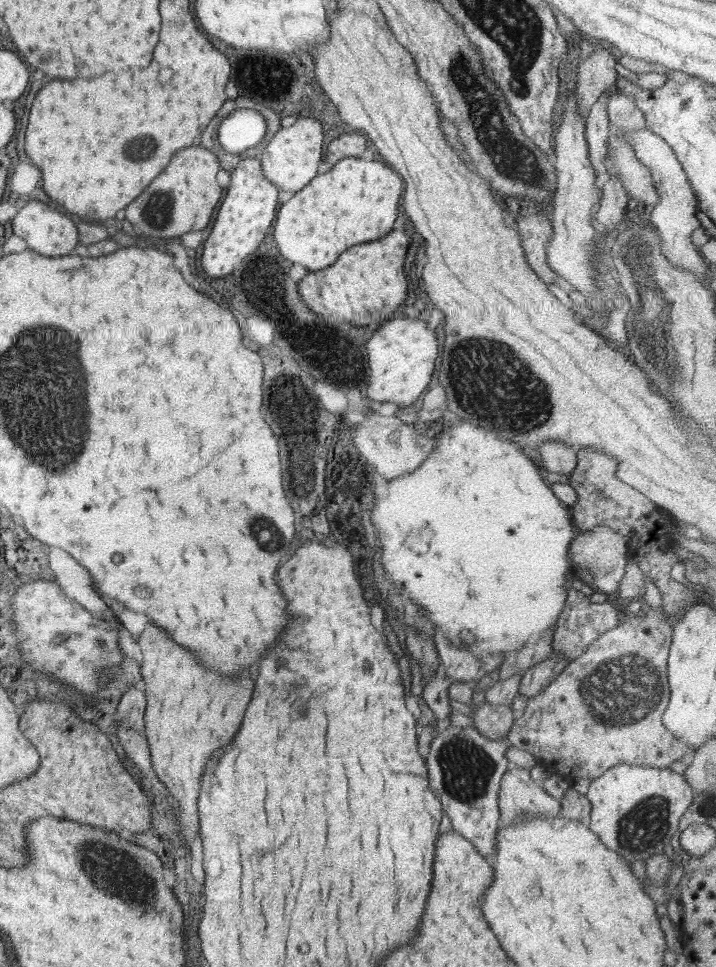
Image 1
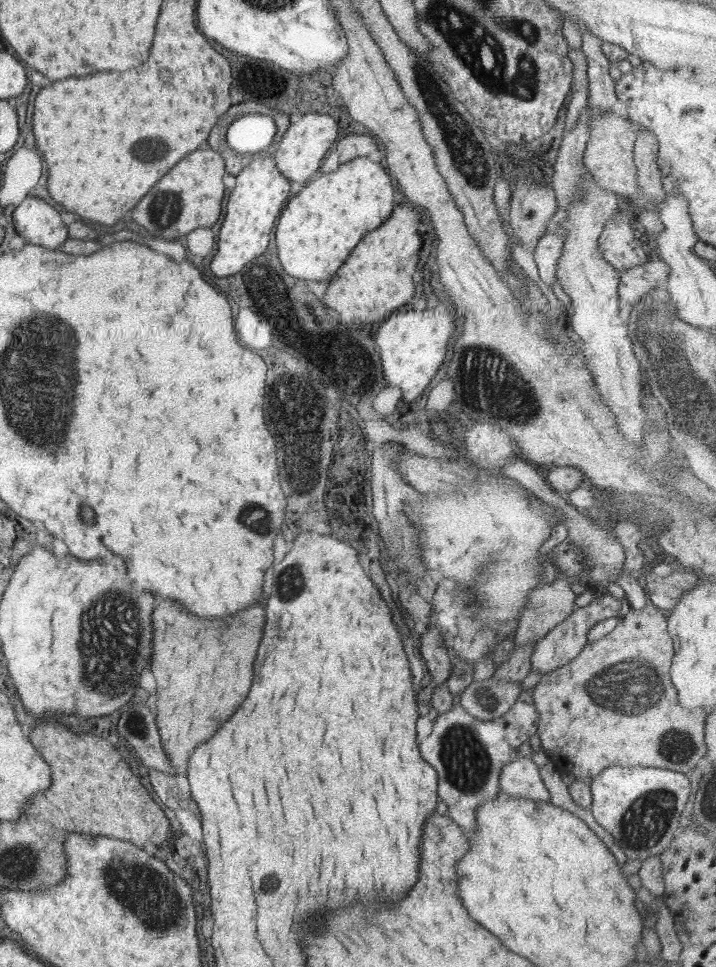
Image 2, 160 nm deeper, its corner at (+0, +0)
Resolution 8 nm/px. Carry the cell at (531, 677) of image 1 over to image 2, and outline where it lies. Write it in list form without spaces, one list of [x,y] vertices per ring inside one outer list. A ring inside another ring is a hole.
[[[612,595],[593,598],[587,606],[577,607],[559,623],[553,625],[540,639],[537,639],[530,656],[530,670],[543,675],[567,664],[586,644],[589,628],[600,620],[617,617],[620,601]]]

